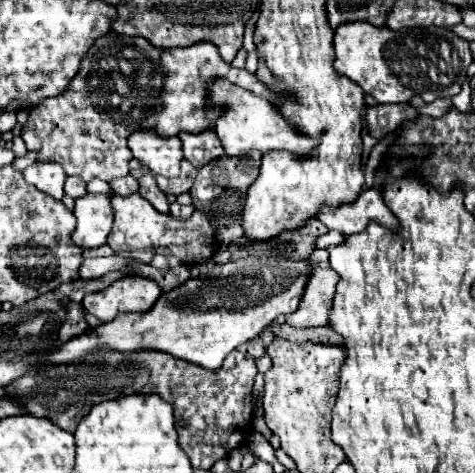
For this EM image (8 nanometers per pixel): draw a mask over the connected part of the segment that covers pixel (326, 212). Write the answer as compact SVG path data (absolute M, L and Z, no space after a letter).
M376 188L362 190L362 194L358 196L358 200L352 206L348 206L348 204L340 206L340 208L324 206L316 218L320 222L324 222L330 230L340 230L344 234L364 232L368 222L378 222L384 228L390 228L392 232L398 232L398 228L400 228L398 218L384 204L382 194Z

